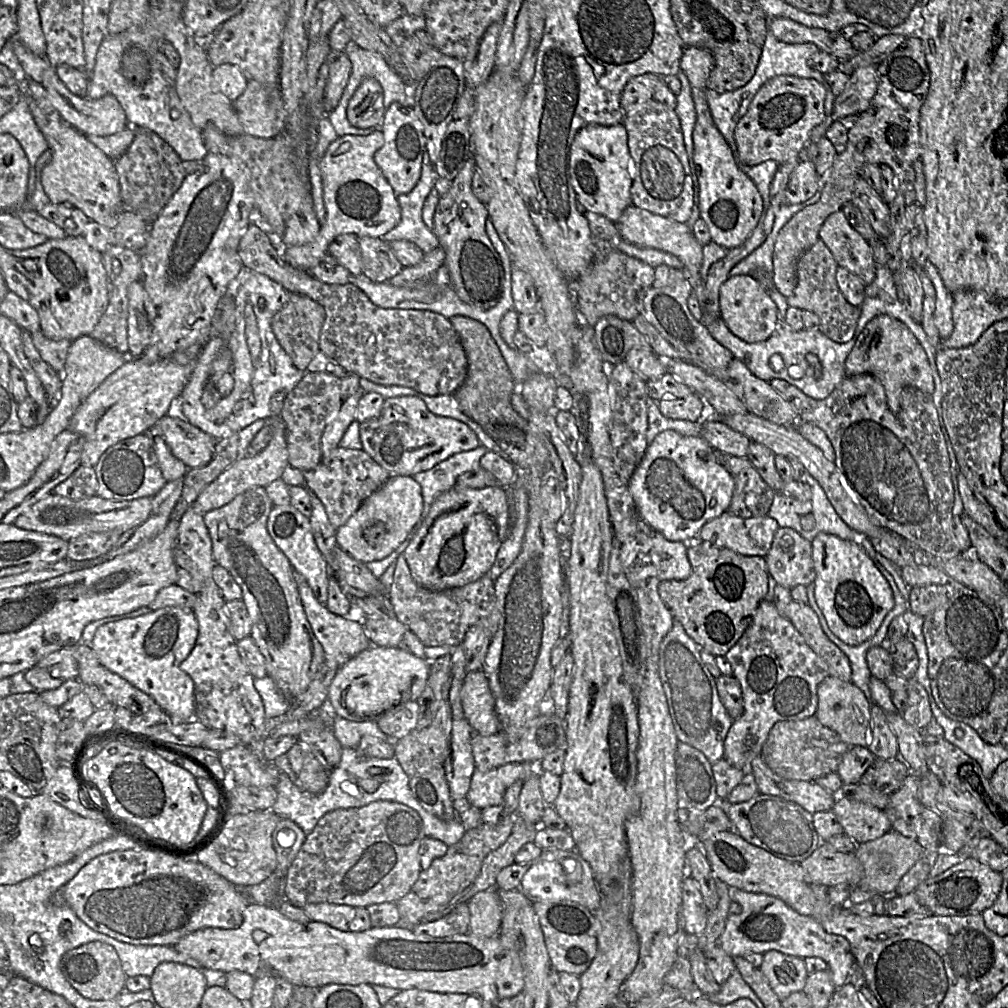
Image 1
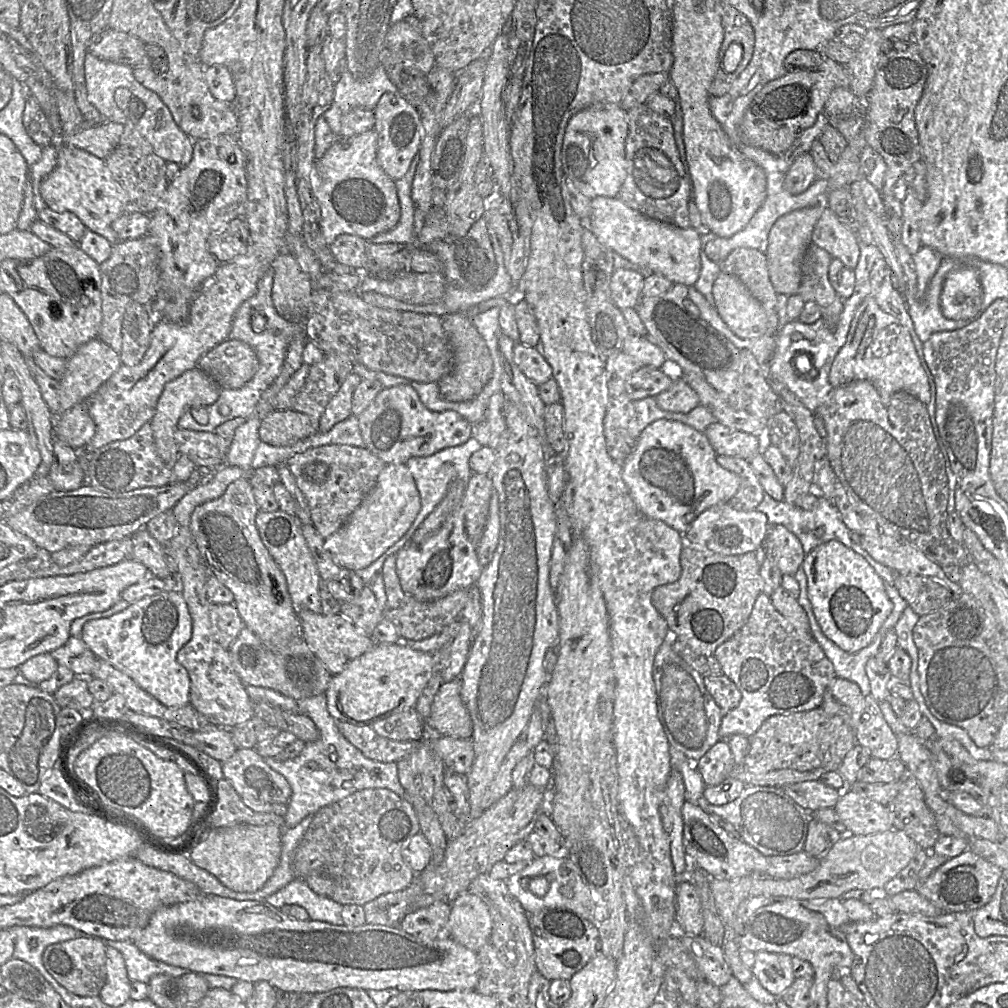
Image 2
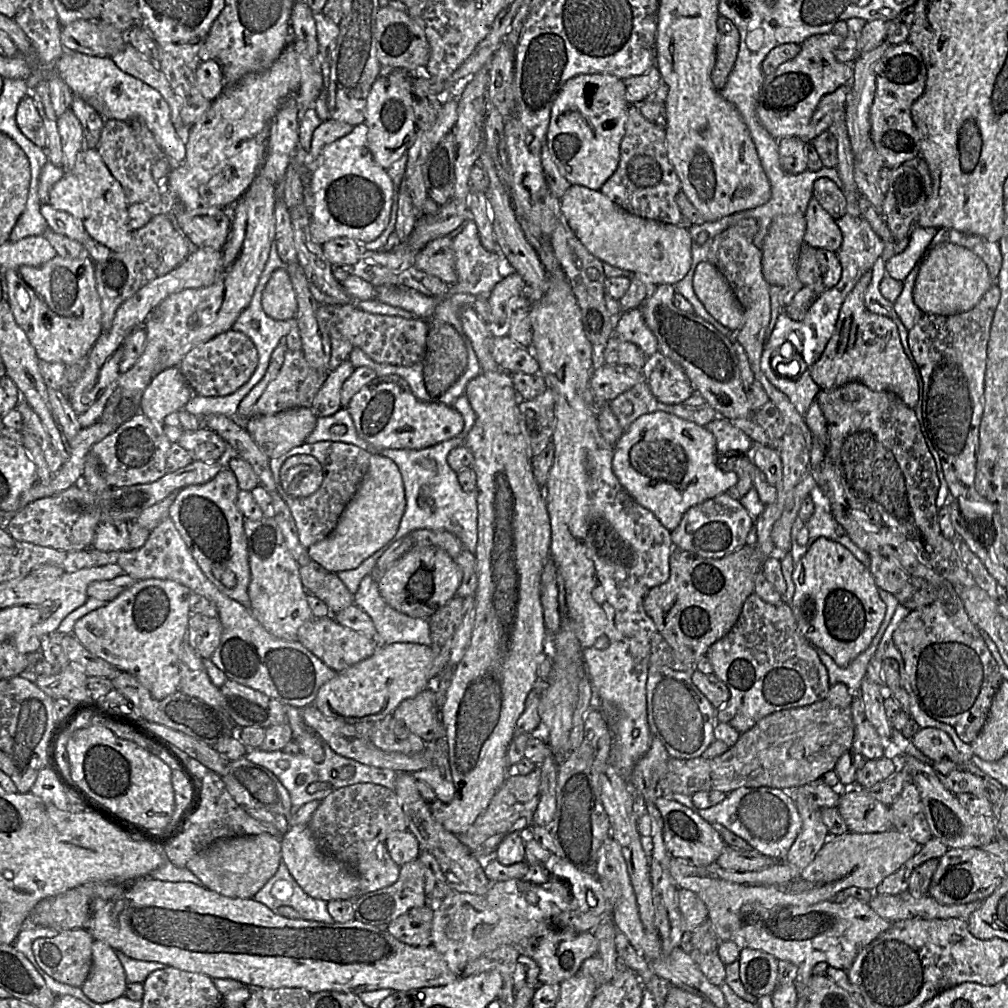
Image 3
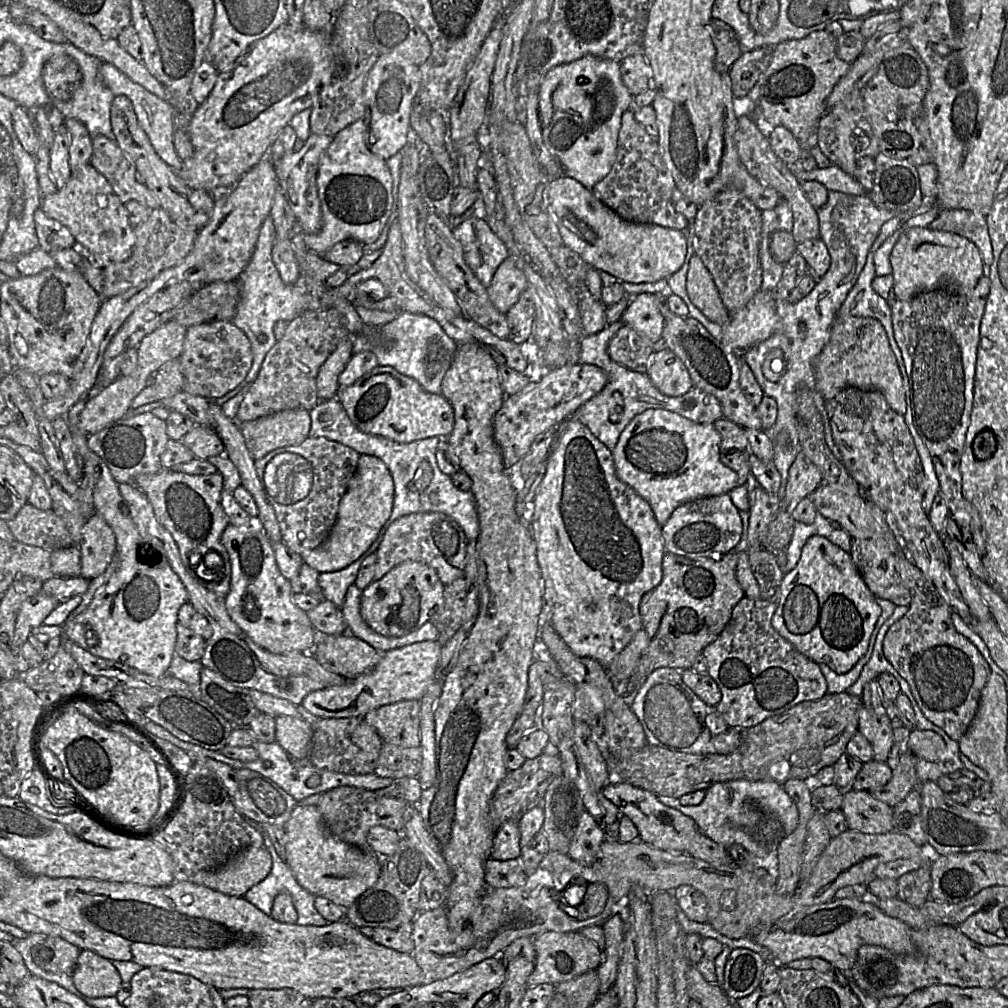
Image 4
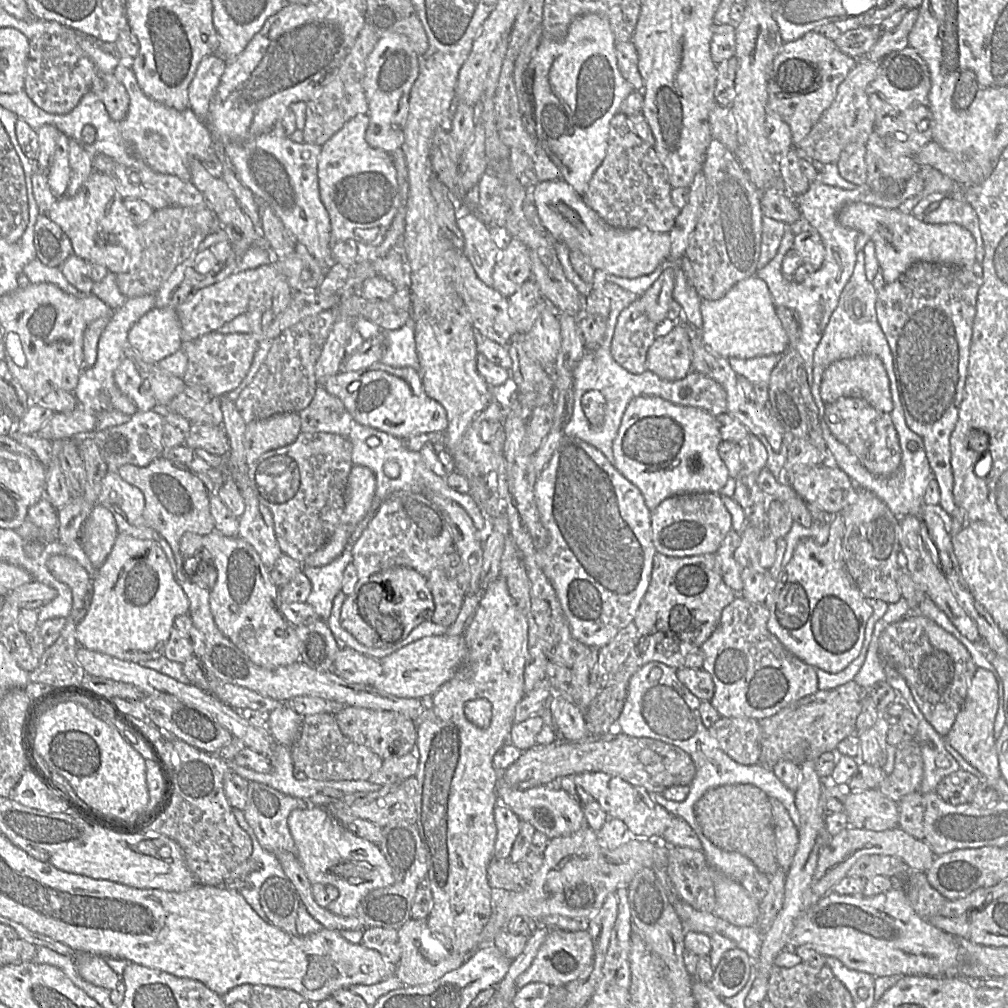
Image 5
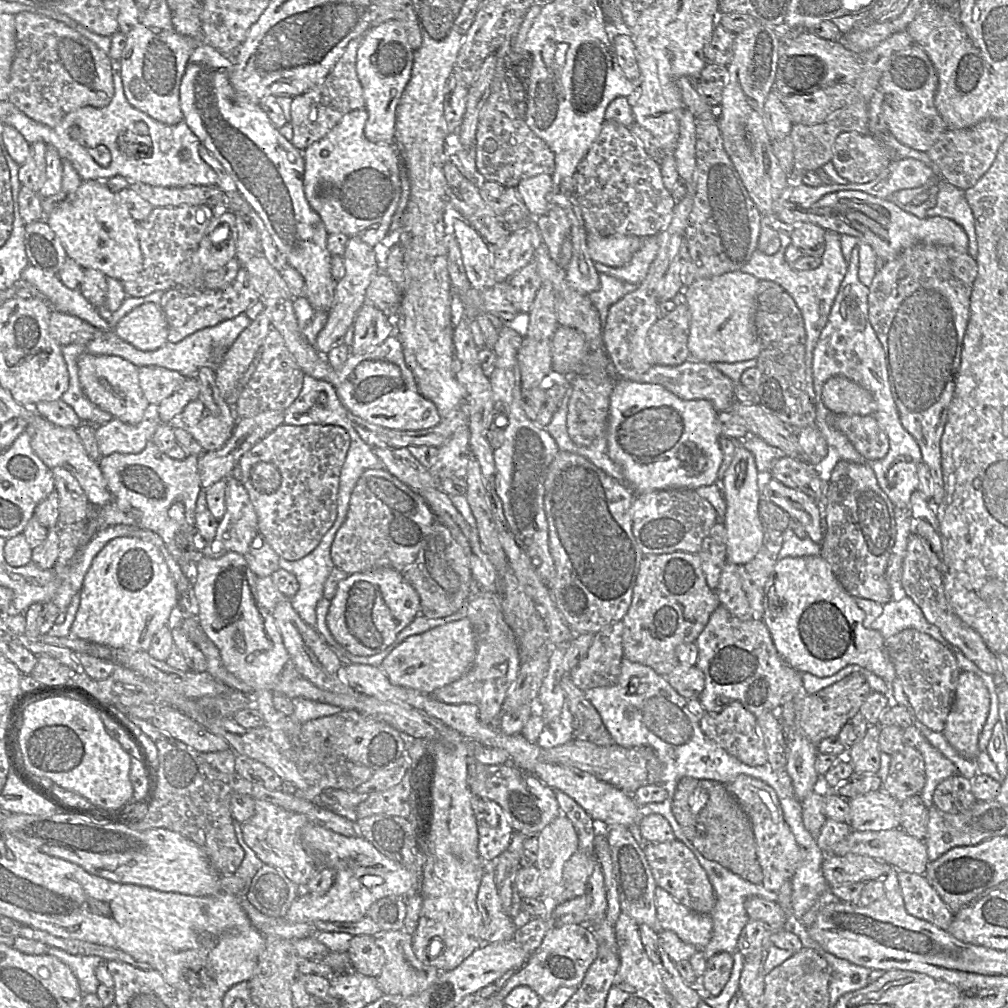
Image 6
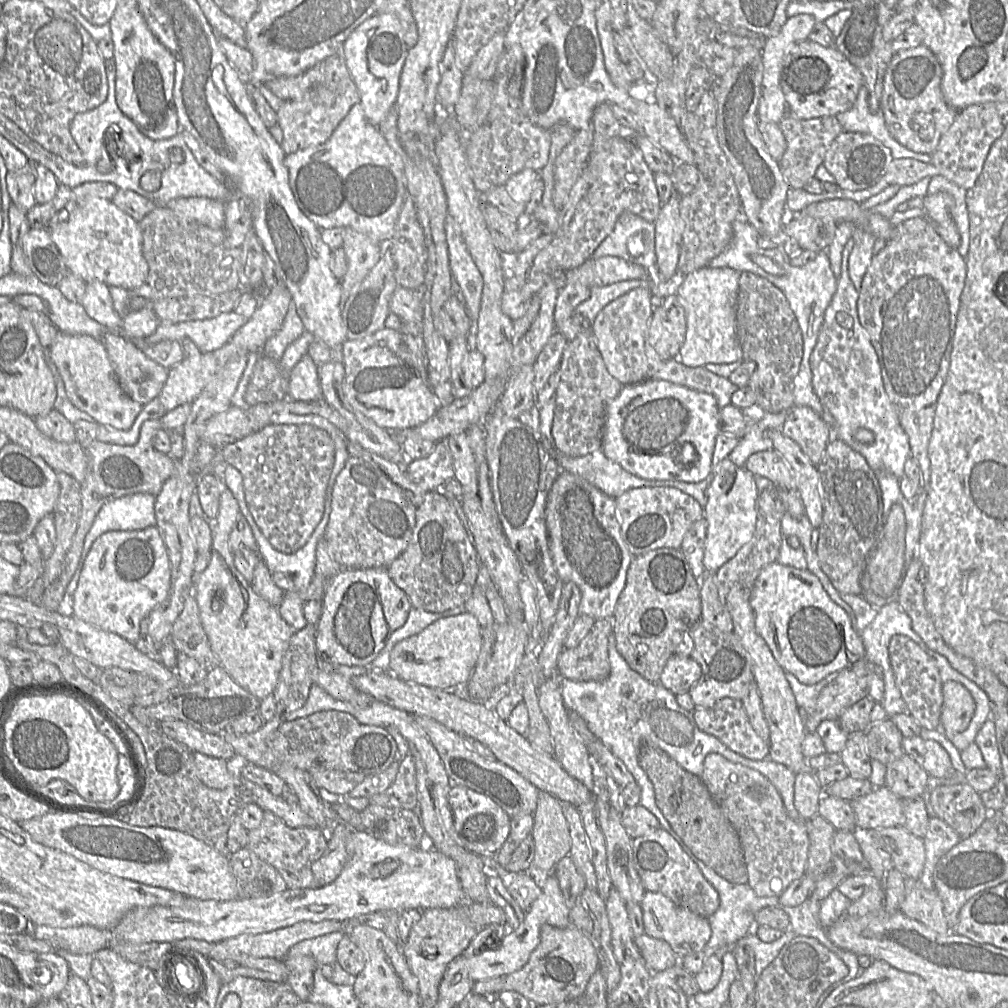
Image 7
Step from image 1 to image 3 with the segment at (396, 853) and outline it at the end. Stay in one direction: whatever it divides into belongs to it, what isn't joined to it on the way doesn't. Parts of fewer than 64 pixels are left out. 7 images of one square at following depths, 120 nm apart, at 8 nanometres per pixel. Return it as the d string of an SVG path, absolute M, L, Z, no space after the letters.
M372 783L334 790L321 801L309 827L320 850L347 863L357 872L359 896L391 886L398 880L400 865L390 857L386 839L392 832L407 831L407 822L395 791Z

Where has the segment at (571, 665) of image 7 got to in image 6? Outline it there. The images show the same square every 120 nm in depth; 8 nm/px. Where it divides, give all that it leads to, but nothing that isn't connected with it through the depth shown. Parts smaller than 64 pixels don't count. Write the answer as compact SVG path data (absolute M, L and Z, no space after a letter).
M613 622L595 634L585 658L569 675L580 689L610 687L618 681L624 657L623 623Z

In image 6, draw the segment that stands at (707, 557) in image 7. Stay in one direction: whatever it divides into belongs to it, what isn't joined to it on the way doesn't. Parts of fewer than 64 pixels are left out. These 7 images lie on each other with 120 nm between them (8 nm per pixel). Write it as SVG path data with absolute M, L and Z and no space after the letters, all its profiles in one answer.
M741 445L736 450L724 478L720 481L727 505L724 520L727 563L735 566L744 565L751 561L763 544L766 531L759 515L759 504L762 495L758 475L759 471L754 455Z

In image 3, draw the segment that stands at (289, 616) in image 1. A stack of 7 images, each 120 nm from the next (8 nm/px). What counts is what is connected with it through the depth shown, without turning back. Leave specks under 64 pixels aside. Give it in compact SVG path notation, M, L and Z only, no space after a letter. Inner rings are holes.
M224 468L215 478L204 484L190 485L179 490L170 506L169 518L173 521L191 555L207 578L224 595L249 607L248 587L251 574L248 562L247 539L244 532L245 517L237 506L239 492L240 489L235 474L230 469ZM226 569L232 571L236 578L236 585L232 588L226 587L219 581L219 575L222 575Z

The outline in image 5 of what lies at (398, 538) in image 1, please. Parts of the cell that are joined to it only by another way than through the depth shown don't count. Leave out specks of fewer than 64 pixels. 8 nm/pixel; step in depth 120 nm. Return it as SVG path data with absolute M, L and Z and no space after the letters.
M362 465L352 467L348 476L345 491L345 506L340 523L330 540L318 551L305 559L305 564L310 567L322 567L339 557L361 534L370 515L376 509L375 502L376 478L371 469Z

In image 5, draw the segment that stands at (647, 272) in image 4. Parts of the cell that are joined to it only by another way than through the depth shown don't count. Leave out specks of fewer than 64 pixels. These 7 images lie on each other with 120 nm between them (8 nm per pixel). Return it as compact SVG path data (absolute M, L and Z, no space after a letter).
M562 179L537 183L531 187L531 194L541 222L554 239L565 243L570 250L582 252L596 270L623 278L637 278L651 274L669 257L669 232L610 226Z

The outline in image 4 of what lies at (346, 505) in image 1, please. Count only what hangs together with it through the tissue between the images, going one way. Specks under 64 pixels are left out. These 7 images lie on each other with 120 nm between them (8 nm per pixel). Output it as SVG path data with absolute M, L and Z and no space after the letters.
M308 437L298 445L275 449L255 461L265 498L275 512L281 540L293 552L302 556L327 539L359 457L356 450L340 442L325 437Z

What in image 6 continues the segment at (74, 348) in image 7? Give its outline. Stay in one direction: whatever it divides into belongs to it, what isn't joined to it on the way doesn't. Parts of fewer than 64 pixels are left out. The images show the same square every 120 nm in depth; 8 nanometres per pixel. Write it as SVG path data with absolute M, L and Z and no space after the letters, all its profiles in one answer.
M88 352L78 357L77 366L81 387L92 403L124 423L135 425L142 420L150 403L140 387L138 367L119 356Z

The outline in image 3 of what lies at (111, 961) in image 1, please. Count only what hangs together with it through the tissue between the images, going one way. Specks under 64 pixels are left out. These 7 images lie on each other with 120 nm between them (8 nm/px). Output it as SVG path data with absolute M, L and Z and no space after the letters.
M85 929L59 931L51 938L39 938L32 944L32 952L41 970L54 980L79 987L86 981L92 966L92 945L94 938Z

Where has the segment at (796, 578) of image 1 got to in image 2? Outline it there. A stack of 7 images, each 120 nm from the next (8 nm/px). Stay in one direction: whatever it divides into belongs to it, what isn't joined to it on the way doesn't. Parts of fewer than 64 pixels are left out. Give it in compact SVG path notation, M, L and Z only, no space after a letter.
M774 525L770 528L763 546L782 575L793 576L801 569L806 557L802 544L783 525Z

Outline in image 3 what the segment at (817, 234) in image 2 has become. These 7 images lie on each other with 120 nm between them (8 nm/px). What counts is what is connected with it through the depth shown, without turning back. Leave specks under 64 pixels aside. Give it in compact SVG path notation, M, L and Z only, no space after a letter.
M814 196L809 201L804 216L807 221L804 243L837 252L843 241L842 232L836 220Z

